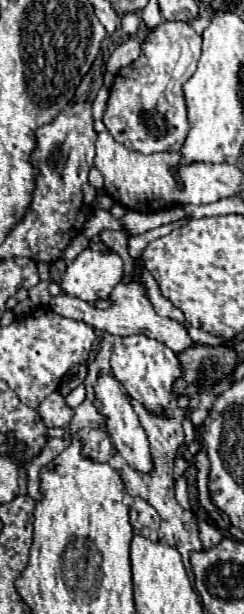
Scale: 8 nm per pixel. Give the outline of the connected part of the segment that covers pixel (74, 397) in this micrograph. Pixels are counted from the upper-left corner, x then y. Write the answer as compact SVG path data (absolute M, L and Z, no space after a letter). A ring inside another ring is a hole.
M80 384L78 388L74 388L74 390L66 396L66 404L72 406L72 408L76 408L76 406L80 406L80 404L84 402L84 398L86 398L86 388L84 388L84 384Z

